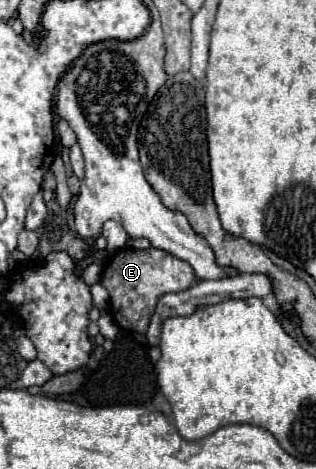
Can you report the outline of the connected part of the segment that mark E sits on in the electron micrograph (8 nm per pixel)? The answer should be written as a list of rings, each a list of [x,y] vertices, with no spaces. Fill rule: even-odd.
[[[122,248],[120,252],[114,254],[100,280],[100,284],[110,294],[112,314],[116,316],[118,324],[126,330],[136,330],[140,334],[146,332],[158,298],[166,292],[188,290],[192,282],[194,282],[192,266],[160,248],[148,248],[148,250]]]

